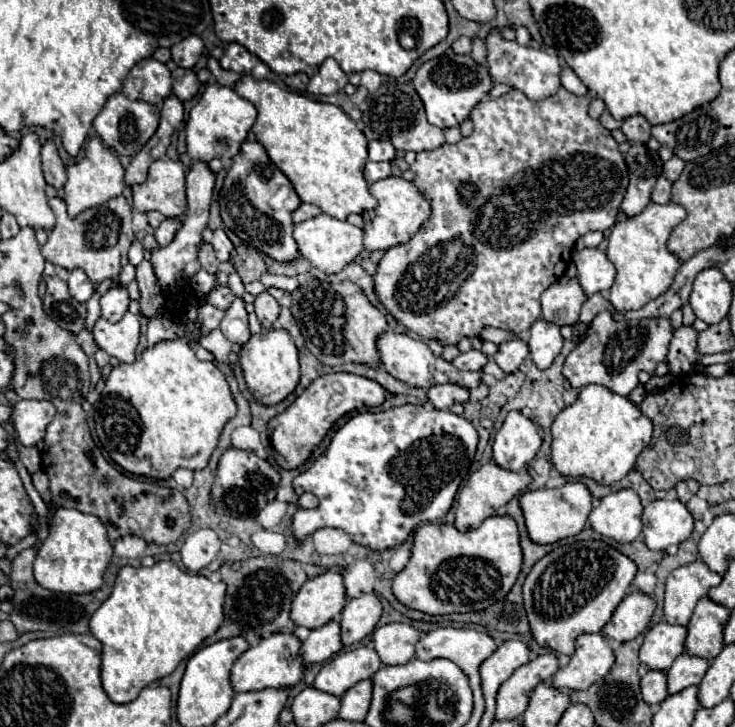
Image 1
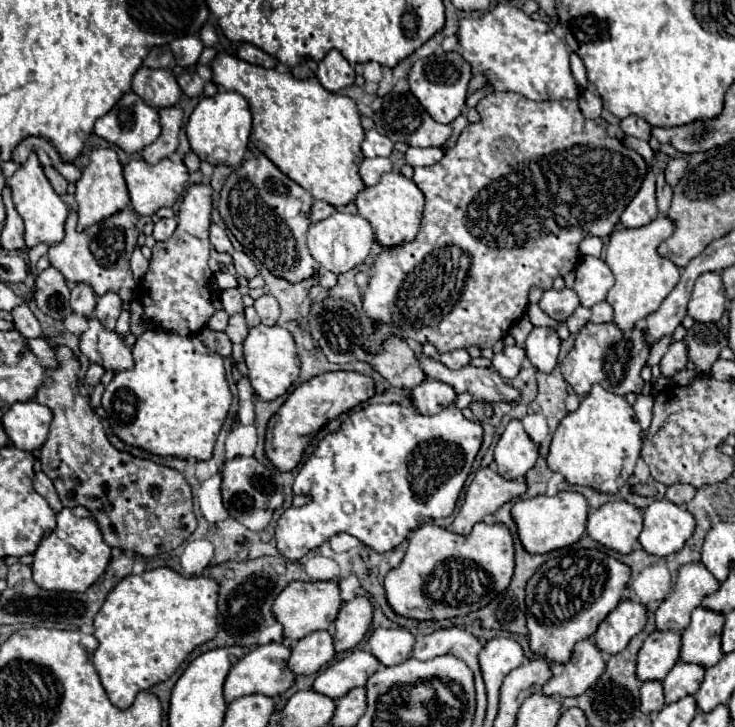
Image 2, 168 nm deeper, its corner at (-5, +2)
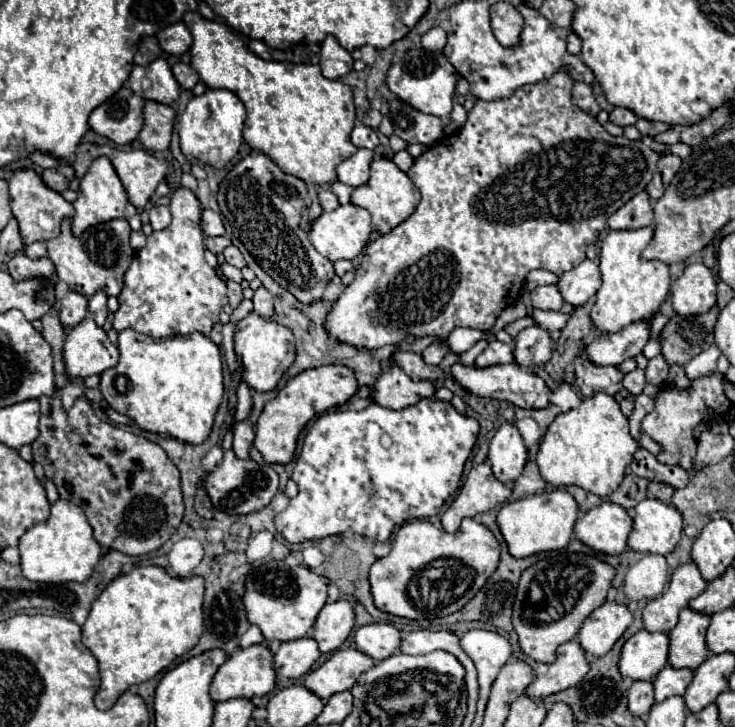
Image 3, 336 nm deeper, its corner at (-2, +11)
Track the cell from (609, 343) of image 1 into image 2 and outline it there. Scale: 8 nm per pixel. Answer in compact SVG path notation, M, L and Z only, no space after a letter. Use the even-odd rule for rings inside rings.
M588 323L580 329L576 335L576 343L572 351L564 357L560 369L564 379L572 385L572 389L586 397L590 393L590 387L594 383L602 385L606 391L616 395L628 395L628 393L640 393L644 387L644 381L640 377L640 369L646 365L650 349L642 345L642 331L640 329L618 329L614 323Z

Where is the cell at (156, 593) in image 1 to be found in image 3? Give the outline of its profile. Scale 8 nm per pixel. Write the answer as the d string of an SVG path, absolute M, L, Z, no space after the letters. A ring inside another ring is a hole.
M135 566L129 574L117 576L93 602L87 622L83 624L83 644L99 662L101 688L95 696L99 710L109 710L119 696L135 684L141 684L173 664L175 658L191 650L203 634L203 578L173 578L161 566Z

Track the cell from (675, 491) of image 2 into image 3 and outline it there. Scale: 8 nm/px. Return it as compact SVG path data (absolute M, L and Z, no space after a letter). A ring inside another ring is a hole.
M651 482L649 484L649 496L653 494L655 498L659 498L659 500L663 500L663 502L671 502L671 496L673 496L673 492L675 492L675 488L671 488L669 484L663 484L663 482Z

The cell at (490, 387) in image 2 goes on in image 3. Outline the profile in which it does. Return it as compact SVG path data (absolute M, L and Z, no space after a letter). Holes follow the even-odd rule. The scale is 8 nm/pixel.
M457 362L449 368L449 374L455 378L455 382L459 386L463 386L467 392L471 392L475 396L505 400L519 408L545 408L549 404L549 388L545 386L545 382L539 376L535 376L533 372L519 368L517 364L505 364L505 366L497 364L497 366L479 368L479 366L465 366L465 364Z

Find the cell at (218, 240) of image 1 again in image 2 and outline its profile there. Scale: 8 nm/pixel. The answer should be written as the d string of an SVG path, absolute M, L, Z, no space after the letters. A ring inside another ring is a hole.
M216 223L210 225L210 243L212 243L212 247L216 251L224 251L224 253L232 253L234 251L232 243L230 243L230 239L226 235L226 229L222 225L216 225Z

